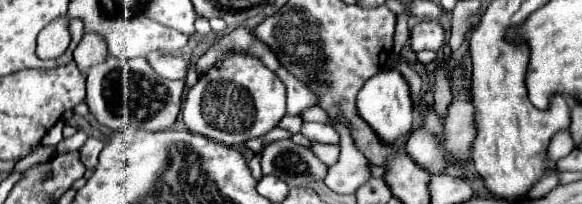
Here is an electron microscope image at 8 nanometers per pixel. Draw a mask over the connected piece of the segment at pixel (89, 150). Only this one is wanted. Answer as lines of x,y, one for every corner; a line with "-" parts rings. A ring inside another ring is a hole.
90,137
90,139
84,143
84,147
82,147
80,151
82,151
82,163
86,165
86,169
94,169
94,167
96,167
98,155
100,155
102,147
104,147
104,143
102,143
100,139
94,139
94,137

